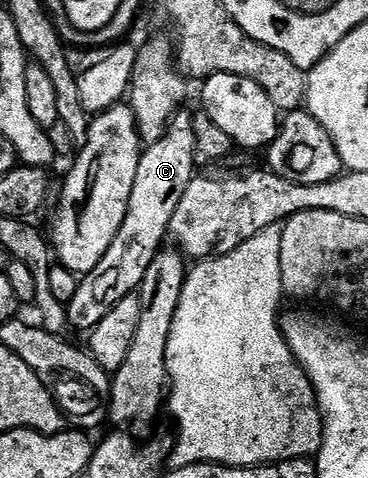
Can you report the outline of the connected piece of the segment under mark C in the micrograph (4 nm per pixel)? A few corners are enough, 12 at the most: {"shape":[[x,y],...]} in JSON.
{"shape":[[191,111],[141,151],[126,218],[66,305],[90,330],[139,289],[198,172]]}

